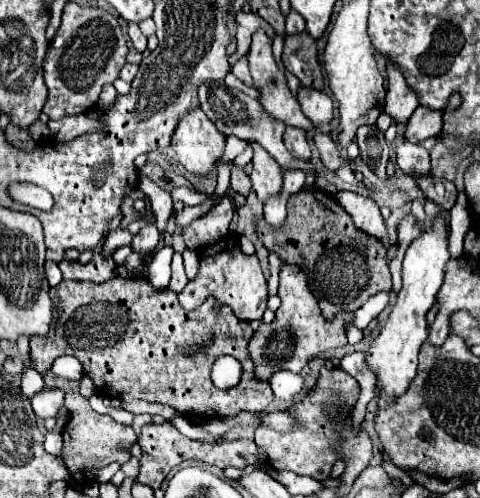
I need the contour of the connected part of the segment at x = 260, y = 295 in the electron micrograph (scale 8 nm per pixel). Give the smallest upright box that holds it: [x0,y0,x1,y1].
[179,237,267,321]

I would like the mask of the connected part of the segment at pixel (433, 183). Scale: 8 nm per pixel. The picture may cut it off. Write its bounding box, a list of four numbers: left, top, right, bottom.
[415,175,457,209]

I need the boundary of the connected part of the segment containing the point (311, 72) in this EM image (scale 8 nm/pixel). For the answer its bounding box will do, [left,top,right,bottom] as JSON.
[281,33,323,89]

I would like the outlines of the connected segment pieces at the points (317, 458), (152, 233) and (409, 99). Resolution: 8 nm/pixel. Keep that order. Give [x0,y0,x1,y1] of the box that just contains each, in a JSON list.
[[255,367,359,481],[131,225,159,259],[383,63,417,123]]

